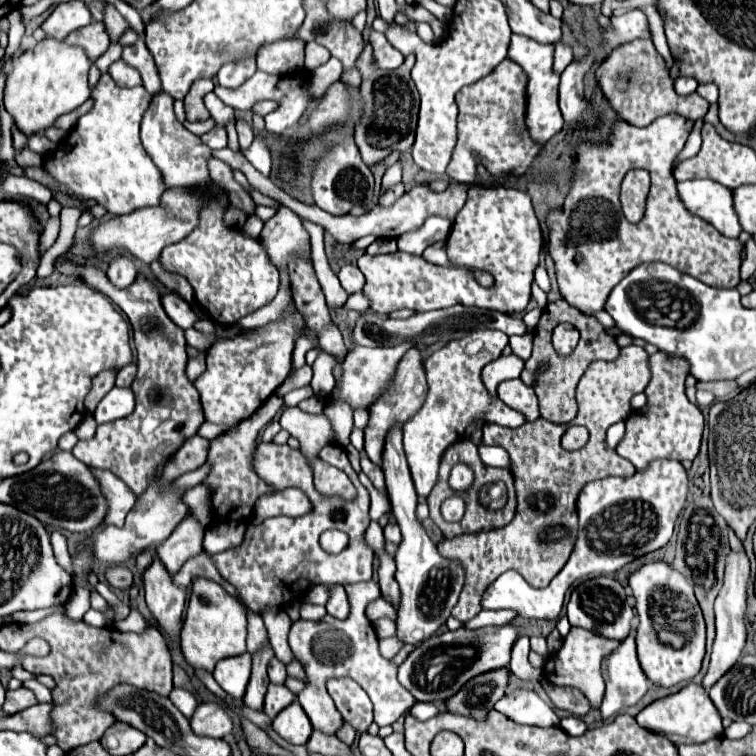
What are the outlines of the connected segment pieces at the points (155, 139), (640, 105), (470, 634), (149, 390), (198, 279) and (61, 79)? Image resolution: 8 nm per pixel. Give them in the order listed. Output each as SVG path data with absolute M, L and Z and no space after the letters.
M165 92L153 96L149 110L143 116L141 122L141 142L147 150L147 154L151 156L151 160L155 162L155 166L159 166L161 174L163 174L163 182L167 190L205 190L207 186L211 186L211 176L209 176L209 168L207 162L213 156L211 148L207 144L201 142L199 136L191 134L177 118L173 112L173 98Z
M633 40L615 48L595 70L595 78L609 106L621 120L633 126L649 126L655 118L671 112L696 121L706 115L710 106L697 92L689 96L679 96L675 92L665 58L655 50L653 40Z
M517 624L505 626L485 626L479 630L459 628L455 632L433 634L425 642L421 642L407 660L399 666L399 682L419 700L419 702L445 702L447 698L455 696L461 686L495 668L503 668L511 660L511 648L519 638Z
M65 262L65 264L57 264L57 268L59 272L81 274L81 278L89 286L109 296L127 314L133 328L133 340L137 350L137 376L131 384L131 390L135 394L135 410L127 418L99 424L97 434L91 440L77 442L77 446L71 452L89 468L109 470L115 476L119 476L135 494L143 494L149 488L149 484L155 480L157 468L187 438L195 436L197 428L205 422L199 402L199 392L195 390L193 382L189 382L185 376L187 344L183 338L183 330L179 330L167 318L157 288L143 276L137 276L137 280L129 288L119 290L111 286L105 272L101 272L95 266L77 268Z
M209 196L205 208L201 208L197 228L181 242L163 248L159 262L163 270L189 280L197 304L215 324L231 326L275 298L279 290L279 272L259 240L245 238L239 228L225 224L225 212L227 204Z
M49 36L35 48L25 50L21 56L17 56L5 84L5 108L13 116L17 128L23 134L43 132L55 122L55 118L81 106L91 96L87 84L89 68L91 60L87 60L83 48Z

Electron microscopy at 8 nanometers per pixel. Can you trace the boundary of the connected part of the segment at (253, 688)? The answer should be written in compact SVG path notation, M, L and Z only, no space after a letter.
M267 646L263 652L253 654L253 672L251 672L251 680L247 684L247 692L243 696L243 702L247 708L263 712L263 700L267 694L267 664L273 658L273 650L271 646Z

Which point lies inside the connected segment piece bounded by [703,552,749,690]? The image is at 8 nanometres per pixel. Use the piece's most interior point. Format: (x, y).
(731, 604)

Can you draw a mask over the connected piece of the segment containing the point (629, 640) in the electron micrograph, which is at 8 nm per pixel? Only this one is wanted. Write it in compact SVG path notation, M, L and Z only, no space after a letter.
M631 632L621 642L621 646L607 658L605 684L607 684L607 690L605 690L601 708L599 708L605 720L637 704L651 688L651 682L647 680L637 660L635 632Z

